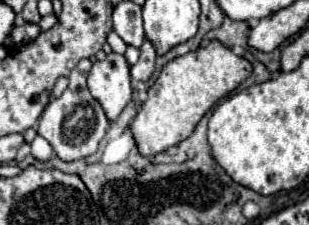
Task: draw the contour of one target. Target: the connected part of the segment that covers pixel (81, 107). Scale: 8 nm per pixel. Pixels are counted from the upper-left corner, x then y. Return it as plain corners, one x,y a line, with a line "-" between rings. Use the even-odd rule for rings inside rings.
82,59
74,67
74,71
70,73
70,85
66,87
62,97
52,99
46,105
46,109
40,117
40,123
38,123
38,135
42,135
54,147
54,153
62,161
76,161
76,159
96,153
100,139
106,135
106,131
110,127
110,121
106,119
102,105
88,91
86,77
90,73
90,67
92,67
90,59

